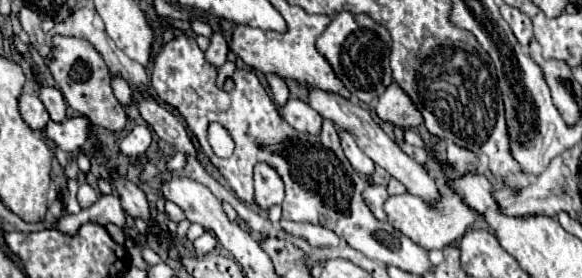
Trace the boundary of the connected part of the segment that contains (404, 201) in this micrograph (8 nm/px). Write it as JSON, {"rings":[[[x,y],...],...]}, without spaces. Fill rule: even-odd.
{"rings":[[[405,192],[401,196],[389,196],[385,202],[385,212],[387,212],[389,224],[393,224],[399,232],[409,236],[415,244],[419,244],[425,250],[435,250],[435,248],[441,250],[441,248],[453,244],[457,238],[461,238],[465,234],[465,230],[477,218],[477,212],[467,208],[467,204],[463,204],[461,196],[455,192],[443,196],[435,208],[429,208],[421,198],[409,194],[409,192]]]}

